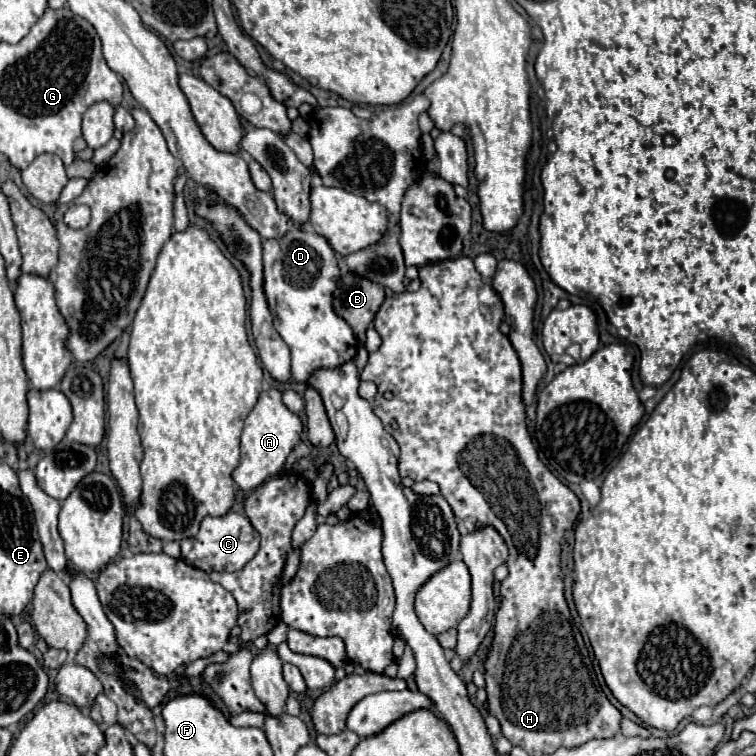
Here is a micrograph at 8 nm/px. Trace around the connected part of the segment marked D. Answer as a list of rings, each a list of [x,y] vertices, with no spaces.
[[[290,230],[290,234],[284,234],[282,238],[276,240],[264,240],[262,242],[264,250],[264,294],[270,306],[274,320],[274,328],[282,336],[282,340],[288,344],[292,352],[292,376],[296,382],[306,382],[316,370],[322,368],[338,368],[350,360],[354,360],[358,352],[358,342],[332,310],[332,292],[334,292],[334,278],[338,278],[338,262],[334,256],[332,246],[328,240],[316,232],[302,232],[302,230]]]

